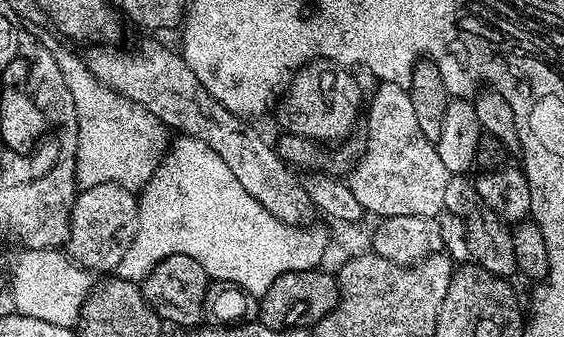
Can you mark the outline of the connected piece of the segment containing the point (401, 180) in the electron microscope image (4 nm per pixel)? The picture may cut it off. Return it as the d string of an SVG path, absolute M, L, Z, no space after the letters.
M383 84L378 87L380 90L375 95L370 95L369 106L371 102L371 111L366 111L365 122L367 118L367 147L363 150L363 155L359 158L359 163L355 166L355 171L349 177L349 185L353 196L357 196L357 204L361 204L364 211L368 215L379 214L380 219L392 218L393 216L421 216L422 218L430 218L432 220L438 219L438 214L444 213L445 207L443 201L445 200L445 188L447 187L447 179L449 177L445 164L441 164L441 156L437 156L434 143L428 140L425 132L421 132L420 126L417 124L417 115L413 112L413 100L410 93L406 89L400 88L395 84Z

